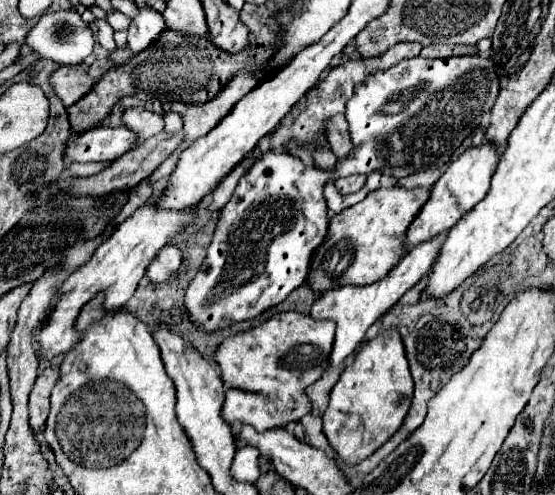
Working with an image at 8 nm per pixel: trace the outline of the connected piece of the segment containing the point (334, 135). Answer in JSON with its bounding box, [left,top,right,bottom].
[325,115,353,157]

